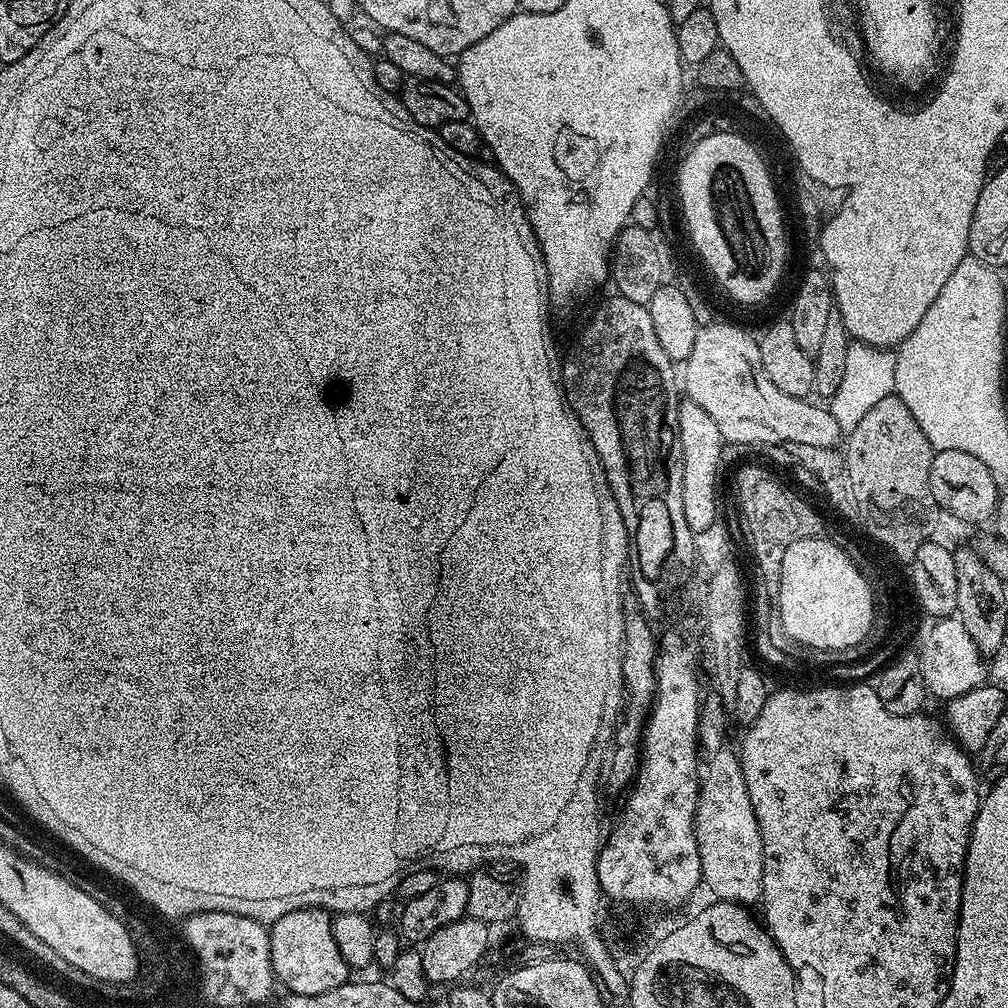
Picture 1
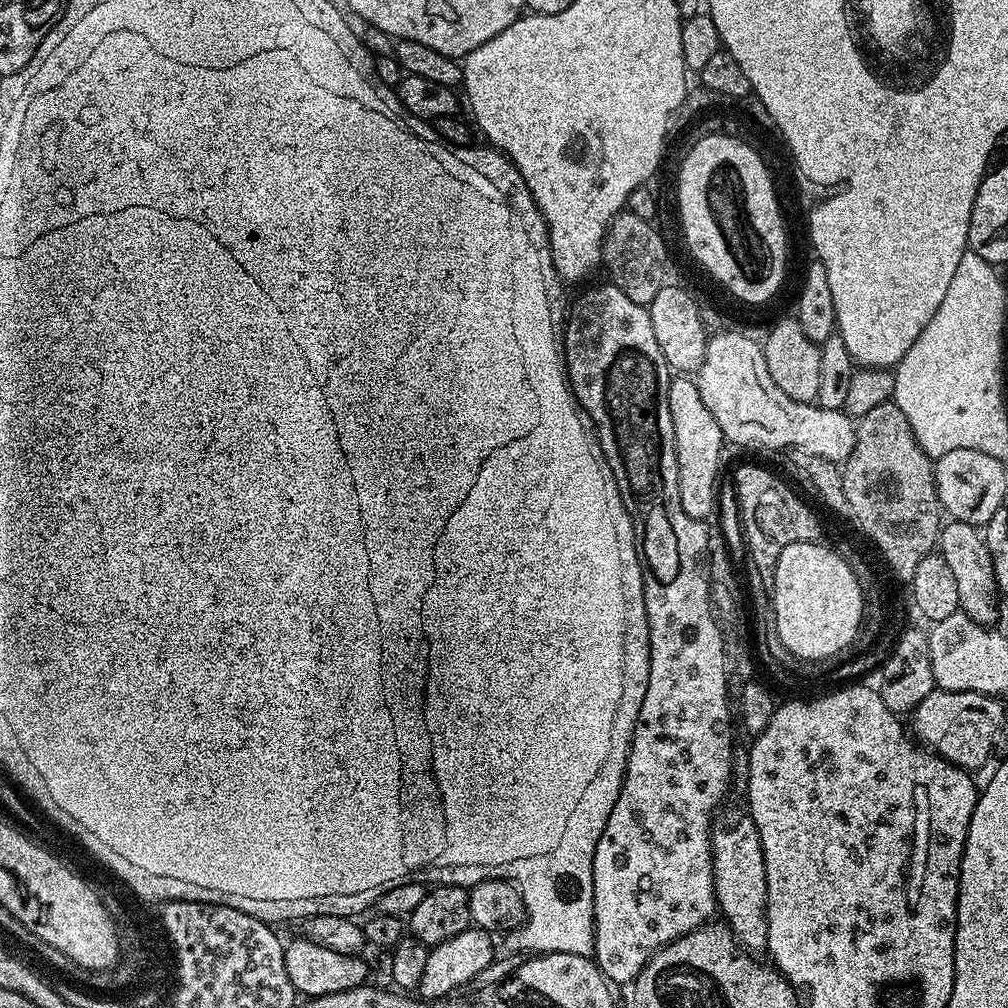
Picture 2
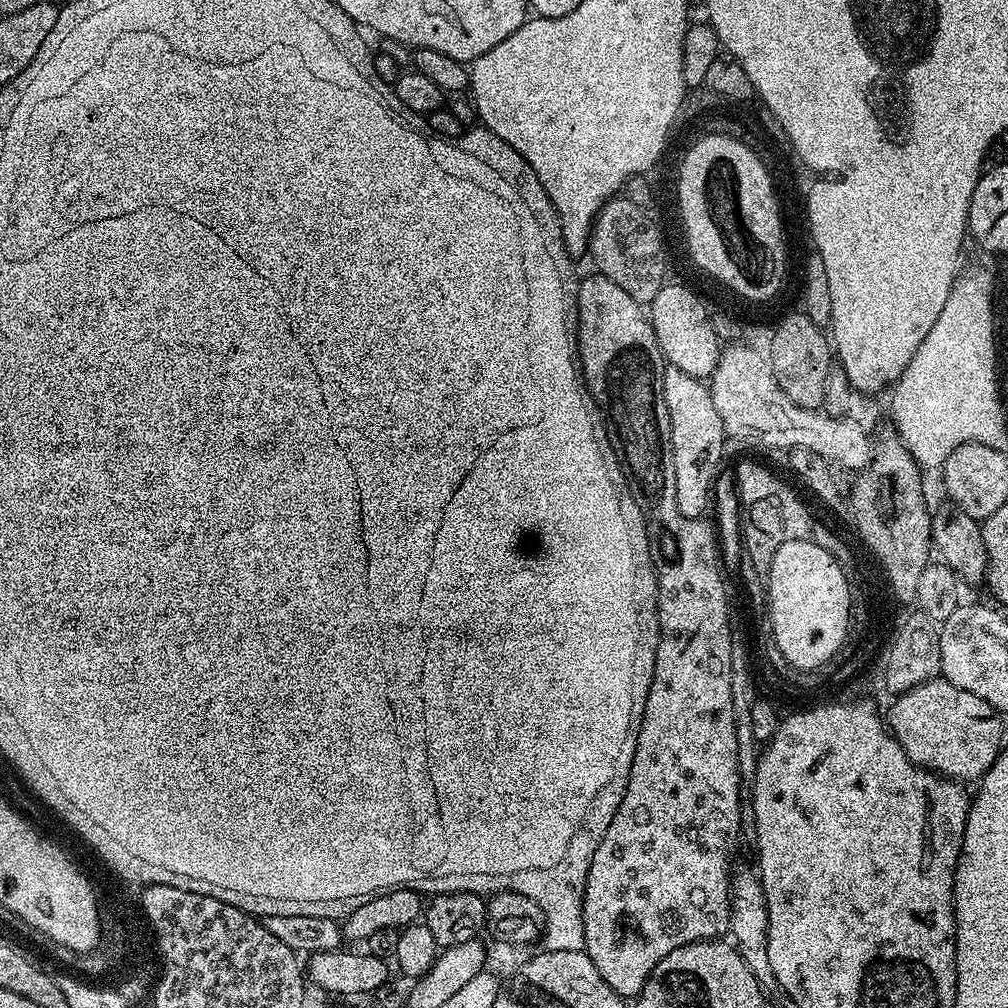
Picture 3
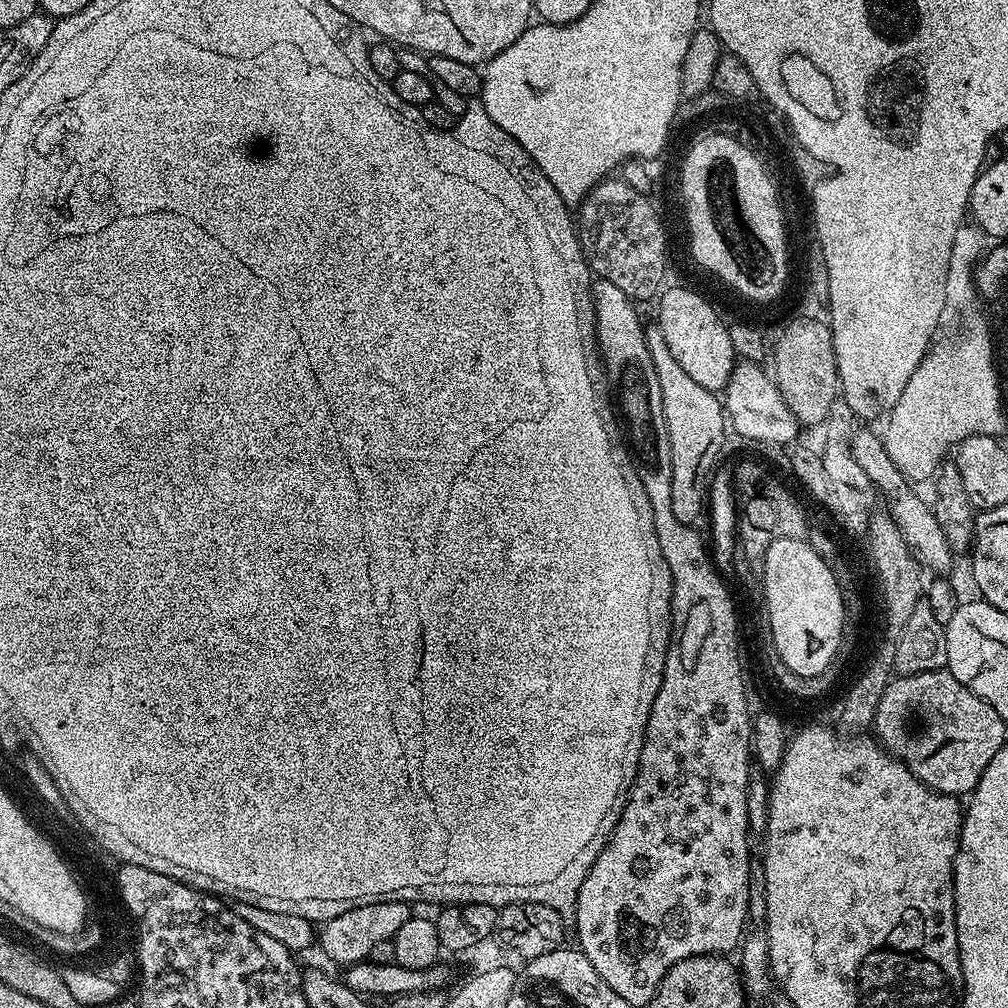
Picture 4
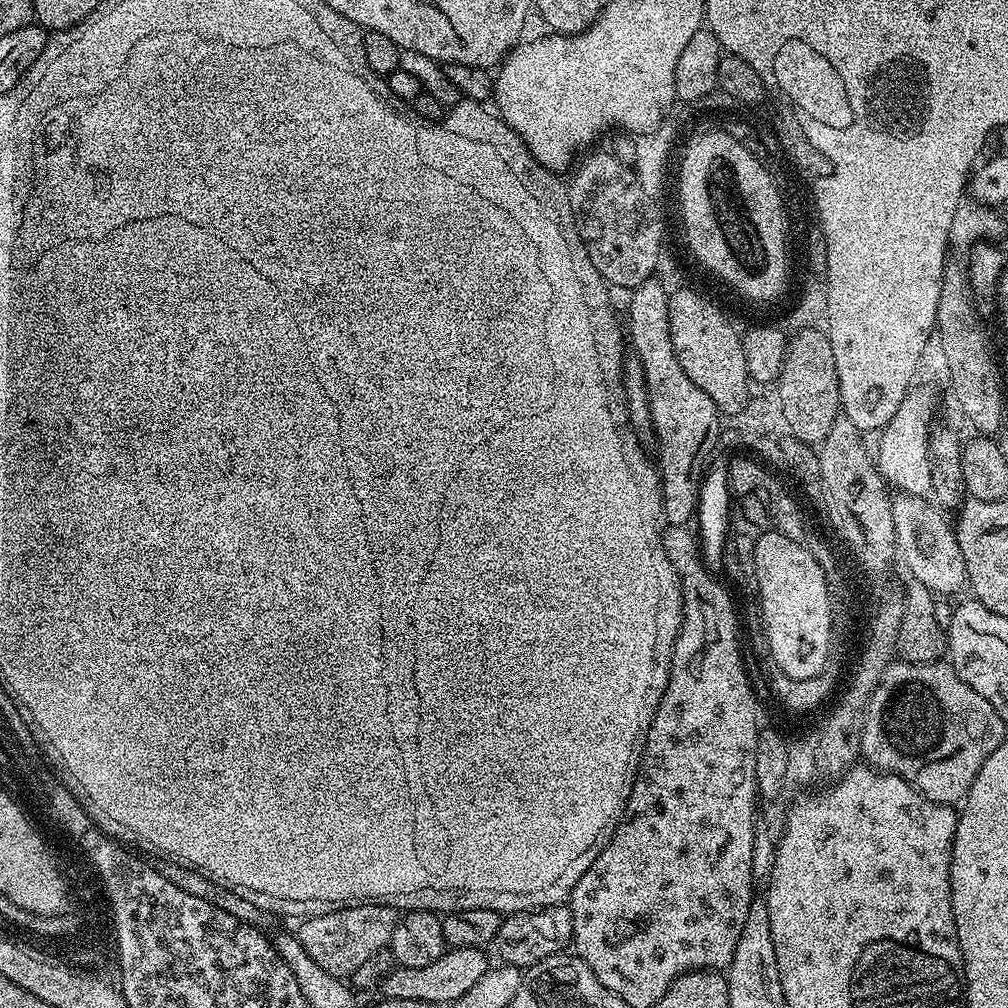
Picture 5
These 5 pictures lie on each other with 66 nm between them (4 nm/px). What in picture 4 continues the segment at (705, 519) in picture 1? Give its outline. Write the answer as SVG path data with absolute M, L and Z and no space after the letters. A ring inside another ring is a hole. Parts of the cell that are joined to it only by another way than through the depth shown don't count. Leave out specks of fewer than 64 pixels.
M652 326L644 333L646 346L650 346L650 358L654 358L654 370L658 370L658 387L662 389L662 418L666 418L666 434L670 438L670 462L672 463L672 481L670 482L670 502L674 510L674 518L680 524L697 523L696 519L706 512L706 501L709 499L709 481L713 471L721 459L720 451L724 448L724 428L726 432L726 413L717 393L706 390L706 386L698 386L682 366L678 366L674 354L670 354L670 346L666 346L666 338L662 338L659 326Z

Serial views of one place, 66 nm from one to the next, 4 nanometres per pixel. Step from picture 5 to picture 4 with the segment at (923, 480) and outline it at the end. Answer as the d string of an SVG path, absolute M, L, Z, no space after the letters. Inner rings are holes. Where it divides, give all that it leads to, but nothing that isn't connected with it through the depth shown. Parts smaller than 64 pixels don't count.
M986 338L978 342L956 342L936 354L928 352L915 368L902 398L887 413L888 429L882 432L890 462L909 482L935 477L944 456L968 436L995 436L1000 426L997 416L996 380L990 366ZM982 340L982 342L980 342ZM984 384L984 388L983 388ZM952 385L952 394L948 387ZM986 385L986 387L985 387ZM984 392L984 396L982 395ZM968 400L968 405L964 405ZM944 456L944 457L943 457Z

